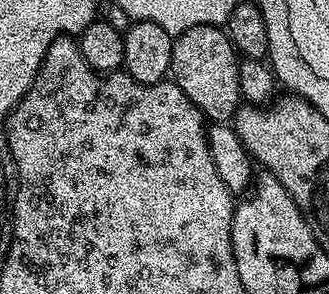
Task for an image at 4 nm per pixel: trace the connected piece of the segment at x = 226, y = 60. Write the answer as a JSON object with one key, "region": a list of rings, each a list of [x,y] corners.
{"region":[[[196,25],[185,29],[172,41],[170,79],[210,121],[225,122],[232,119],[237,112],[242,101],[238,65],[239,55],[228,35],[220,27]]]}

